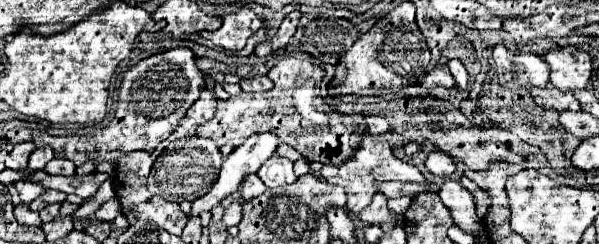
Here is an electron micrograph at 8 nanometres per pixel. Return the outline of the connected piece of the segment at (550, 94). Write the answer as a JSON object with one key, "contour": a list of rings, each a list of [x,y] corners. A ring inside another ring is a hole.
{"contour":[[[552,86],[546,88],[530,88],[530,94],[534,102],[542,108],[552,108],[552,110],[580,110],[580,102],[576,100],[572,90],[558,90]]]}

